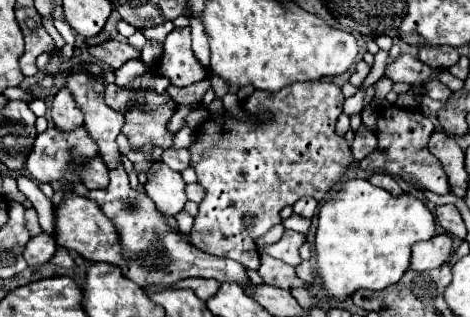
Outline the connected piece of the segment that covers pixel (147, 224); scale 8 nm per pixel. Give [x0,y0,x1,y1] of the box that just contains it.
[89,165,251,287]

